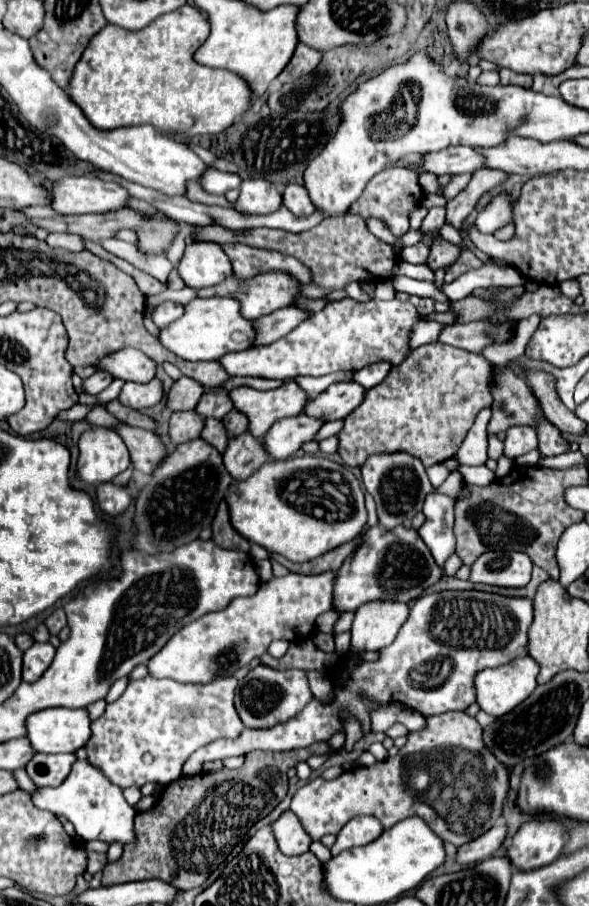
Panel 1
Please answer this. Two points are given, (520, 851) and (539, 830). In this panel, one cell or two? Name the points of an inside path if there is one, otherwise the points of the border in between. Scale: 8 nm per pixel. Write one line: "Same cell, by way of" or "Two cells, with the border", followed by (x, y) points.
Same cell, by way of (535, 841)

